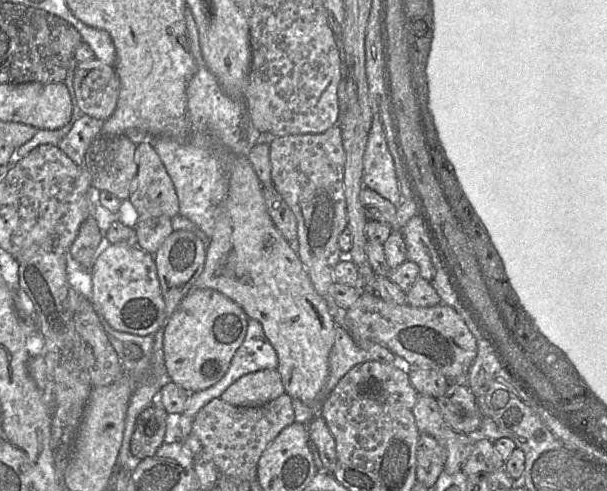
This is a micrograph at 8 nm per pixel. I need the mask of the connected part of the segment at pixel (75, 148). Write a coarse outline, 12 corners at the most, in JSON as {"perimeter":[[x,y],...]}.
{"perimeter":[[86,114],[57,145],[82,166],[104,121]]}

